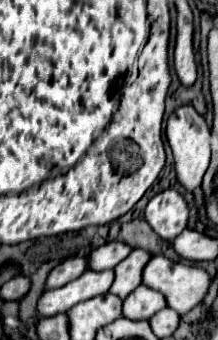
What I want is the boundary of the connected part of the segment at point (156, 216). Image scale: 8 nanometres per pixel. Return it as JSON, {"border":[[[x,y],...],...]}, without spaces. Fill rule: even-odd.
{"border":[[[166,189],[148,201],[144,209],[144,219],[158,237],[170,241],[182,229],[186,229],[188,221],[186,201],[176,189]]]}

